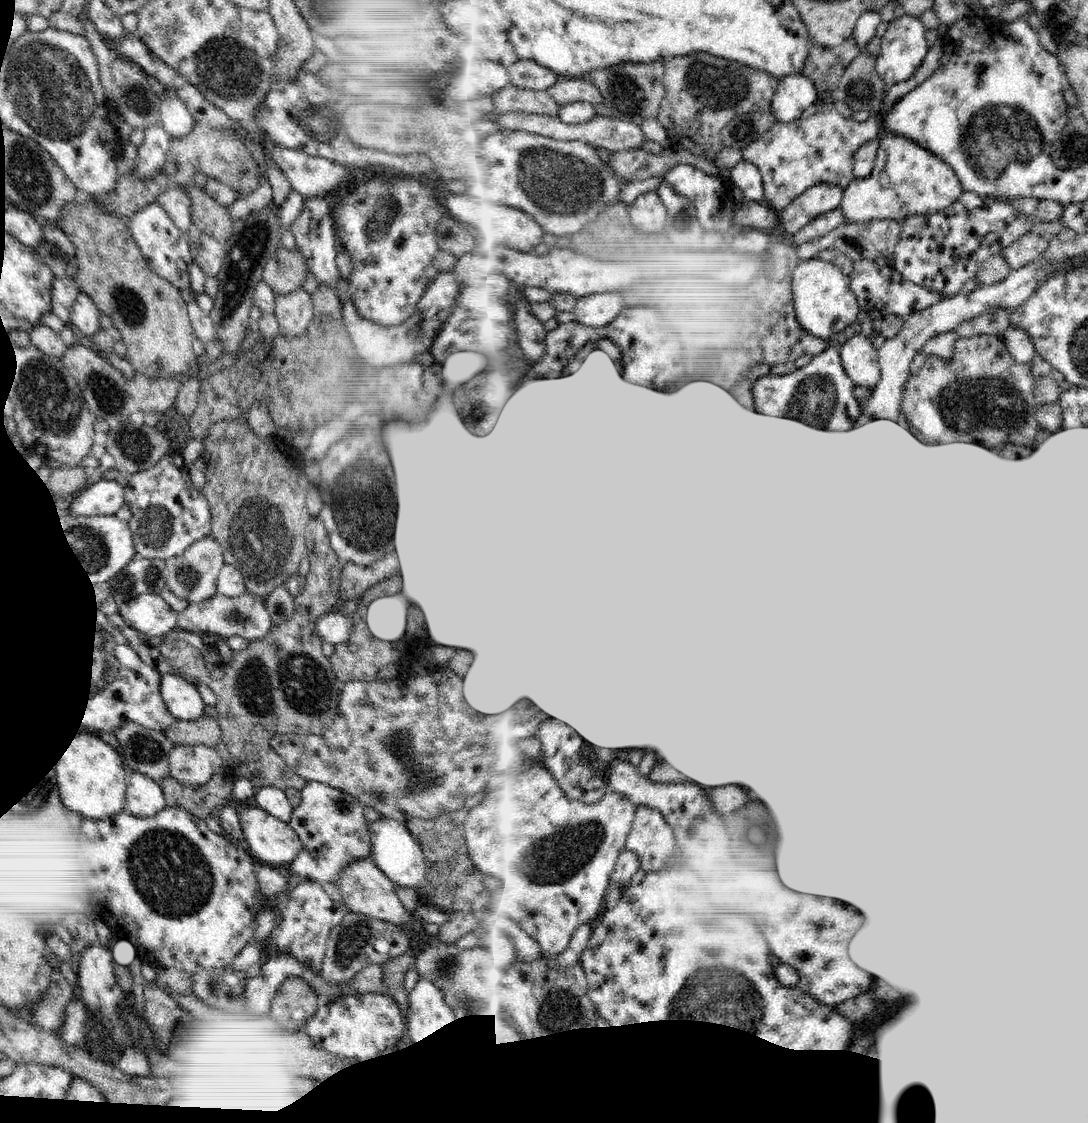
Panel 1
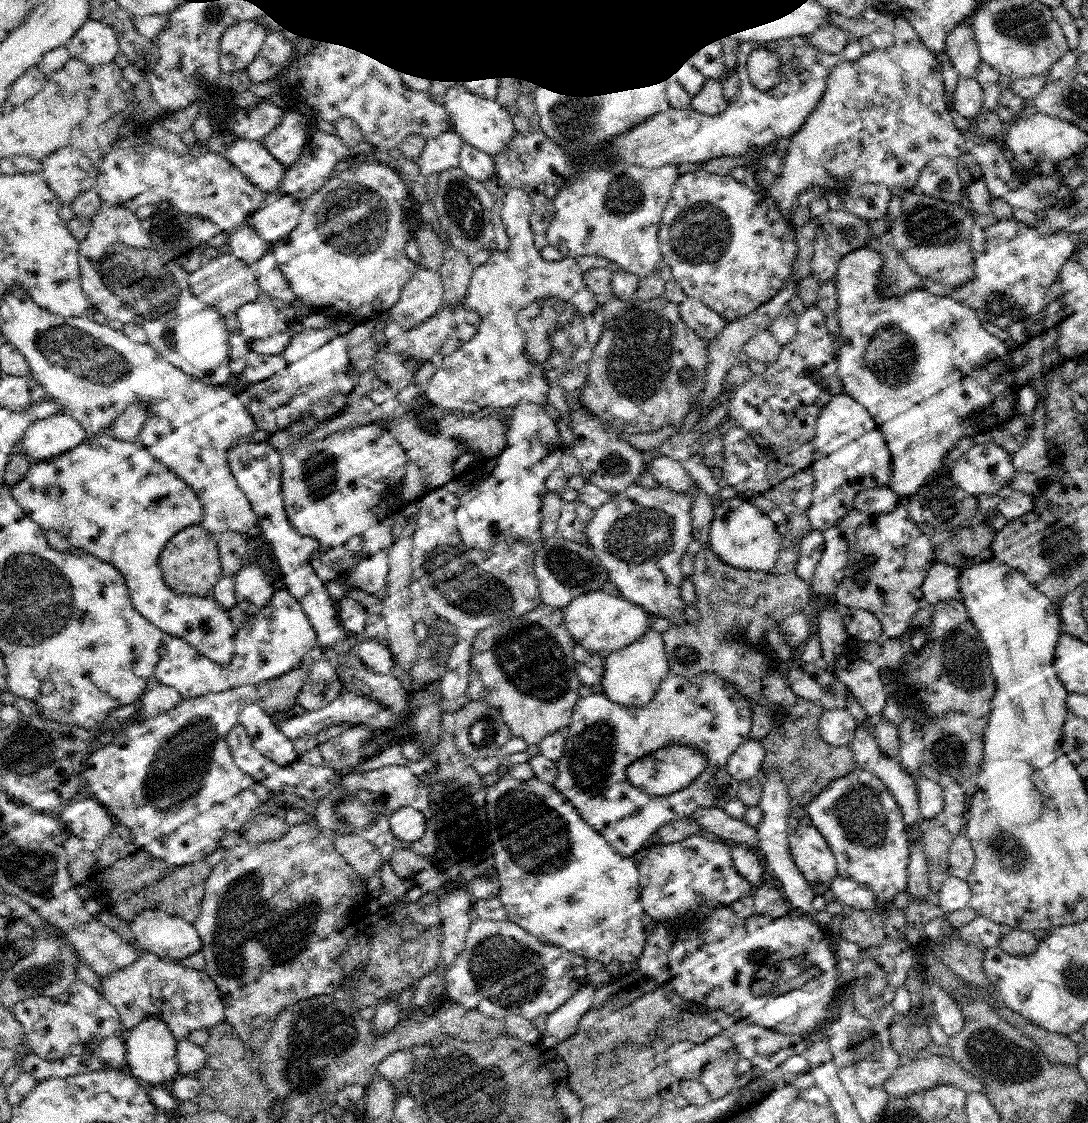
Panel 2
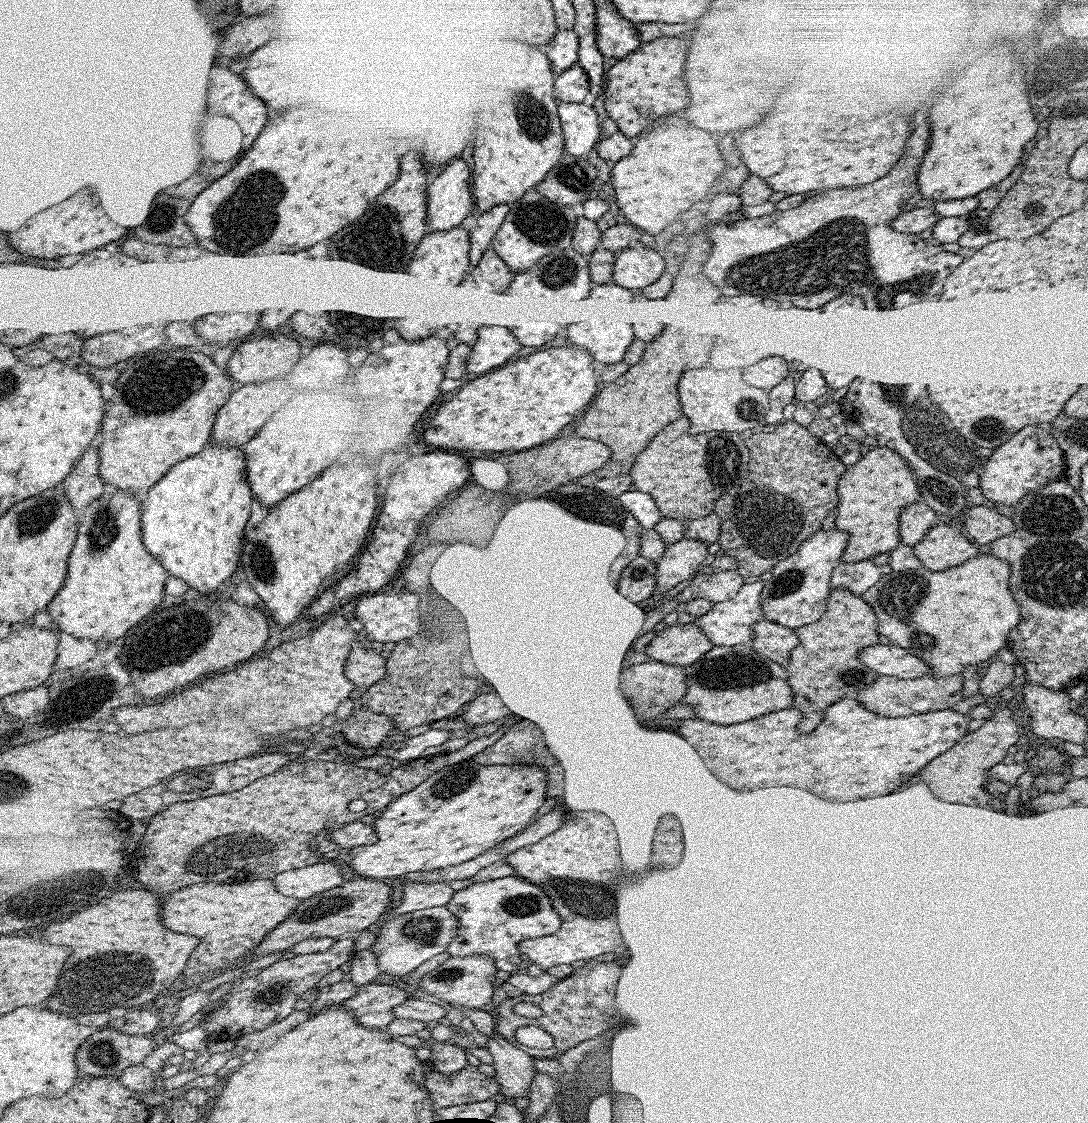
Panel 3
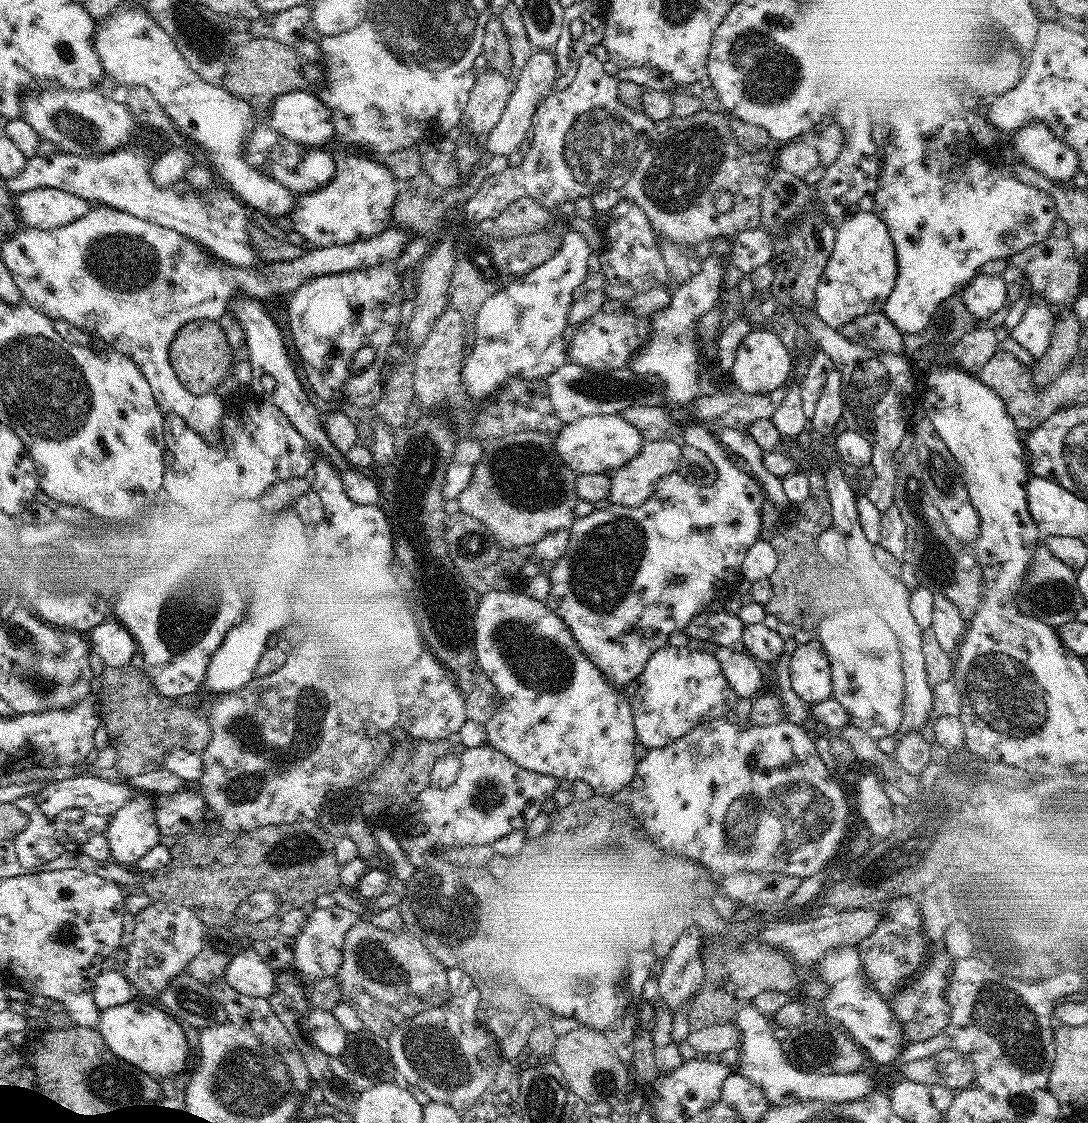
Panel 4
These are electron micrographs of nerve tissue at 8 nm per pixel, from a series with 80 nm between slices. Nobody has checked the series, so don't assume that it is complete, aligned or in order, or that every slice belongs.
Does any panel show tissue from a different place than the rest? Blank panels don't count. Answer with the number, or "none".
3

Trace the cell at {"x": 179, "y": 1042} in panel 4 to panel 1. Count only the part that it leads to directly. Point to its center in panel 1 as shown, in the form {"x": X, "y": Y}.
{"x": 90, "y": 779}

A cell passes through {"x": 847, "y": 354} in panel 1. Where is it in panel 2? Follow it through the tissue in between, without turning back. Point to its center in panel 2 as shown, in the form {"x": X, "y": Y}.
{"x": 668, "y": 473}

